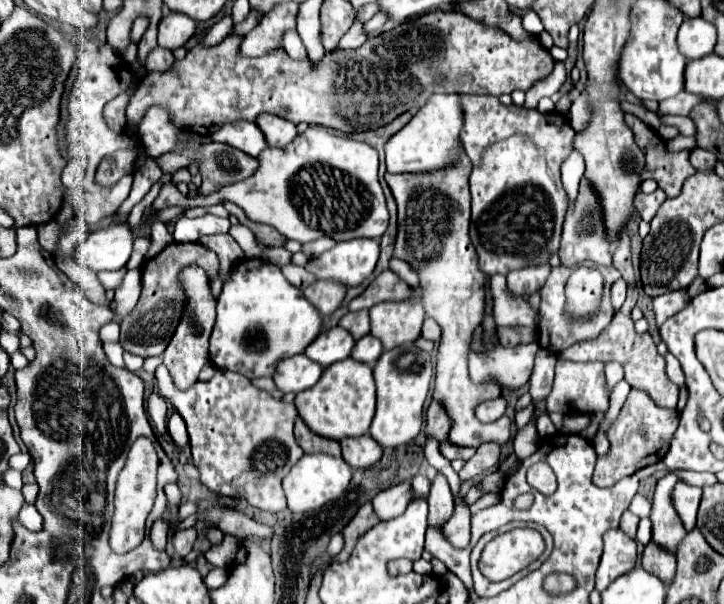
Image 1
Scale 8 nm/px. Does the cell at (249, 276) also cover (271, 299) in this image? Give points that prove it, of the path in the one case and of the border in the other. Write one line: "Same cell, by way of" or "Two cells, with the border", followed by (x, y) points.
Same cell, by way of (258, 288)

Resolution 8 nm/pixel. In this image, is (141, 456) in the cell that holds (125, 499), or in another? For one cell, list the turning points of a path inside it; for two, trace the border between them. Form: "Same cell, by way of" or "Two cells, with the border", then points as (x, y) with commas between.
Same cell, by way of (132, 480)

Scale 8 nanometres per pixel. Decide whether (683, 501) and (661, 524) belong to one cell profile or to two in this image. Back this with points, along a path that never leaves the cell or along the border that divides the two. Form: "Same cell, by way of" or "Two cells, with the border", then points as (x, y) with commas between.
Two cells, with the border (679, 481), (671, 493), (672, 504), (687, 532)

